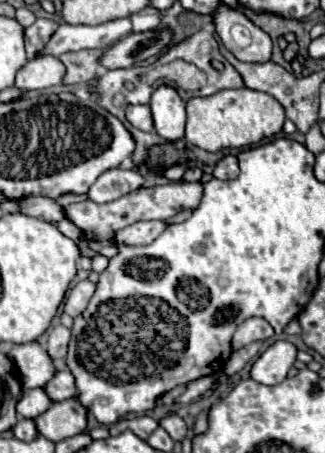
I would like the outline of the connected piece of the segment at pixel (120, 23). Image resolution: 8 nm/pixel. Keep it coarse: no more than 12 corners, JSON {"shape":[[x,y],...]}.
{"shape":[[130,18],[98,26],[60,24],[44,48],[60,56],[98,48],[128,36]]}

